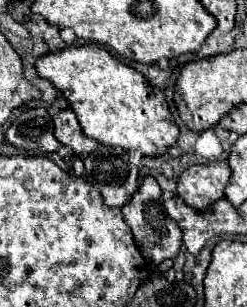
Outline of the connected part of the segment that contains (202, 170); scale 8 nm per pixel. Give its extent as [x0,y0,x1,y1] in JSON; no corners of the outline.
[177,162,231,210]

